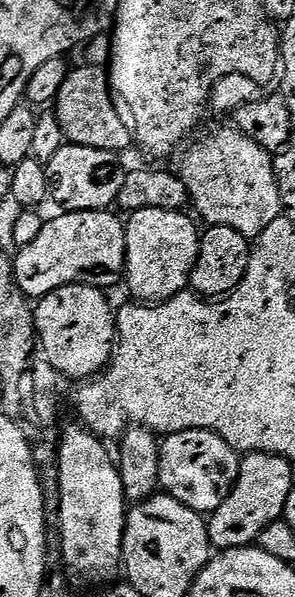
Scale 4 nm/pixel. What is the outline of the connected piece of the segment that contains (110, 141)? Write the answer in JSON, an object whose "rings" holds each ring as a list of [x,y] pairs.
{"rings":[[[87,63],[81,66],[81,69],[73,68],[69,72],[67,79],[56,93],[54,102],[54,112],[64,132],[65,142],[70,145],[105,149],[117,155],[123,154],[123,149],[128,144],[130,146],[133,144],[134,134],[125,114],[114,100],[107,72],[103,68]]]}

